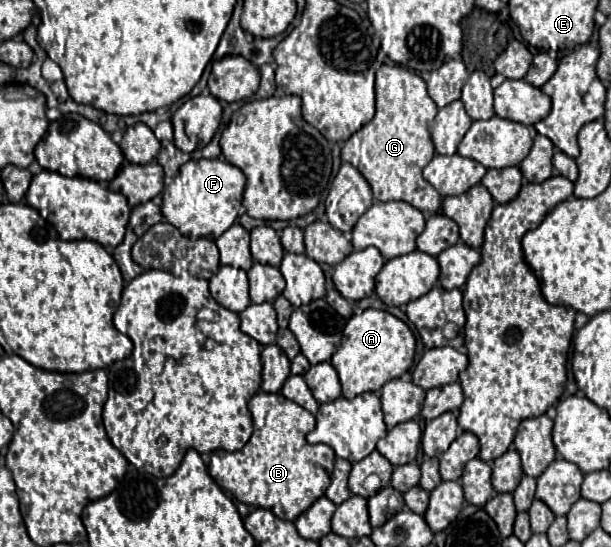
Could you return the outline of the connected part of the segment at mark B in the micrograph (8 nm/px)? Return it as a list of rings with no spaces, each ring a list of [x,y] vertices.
[[[257,393],[249,401],[249,411],[253,415],[253,435],[247,441],[247,445],[241,451],[213,451],[211,461],[209,461],[209,475],[213,481],[223,491],[229,491],[237,501],[253,505],[253,507],[263,507],[273,511],[277,517],[295,521],[309,505],[313,505],[319,497],[325,495],[331,473],[333,473],[333,463],[335,463],[335,453],[329,445],[309,445],[305,435],[315,427],[315,417],[303,409],[301,405],[285,399],[281,393]]]

